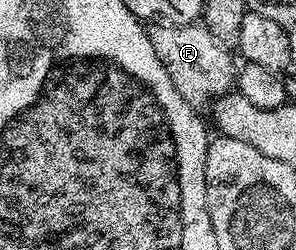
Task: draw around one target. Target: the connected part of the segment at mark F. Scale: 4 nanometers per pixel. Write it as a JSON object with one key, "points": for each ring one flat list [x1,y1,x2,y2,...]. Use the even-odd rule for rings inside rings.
{"points":[[159,23,156,25,159,26,148,30,152,46,164,70,167,71,168,78,185,102,199,109,202,108,201,105,210,104,232,90,237,74,236,64,233,65,231,59,232,54,211,38,204,24]]}

